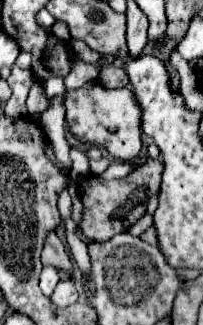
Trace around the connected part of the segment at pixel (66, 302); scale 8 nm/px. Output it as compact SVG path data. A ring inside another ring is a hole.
M71 278L61 280L61 282L57 284L53 296L51 296L51 300L53 300L57 306L61 306L61 308L71 306L71 304L73 304L73 298L79 298L79 292L77 292L77 288L75 288L75 284L73 284Z

